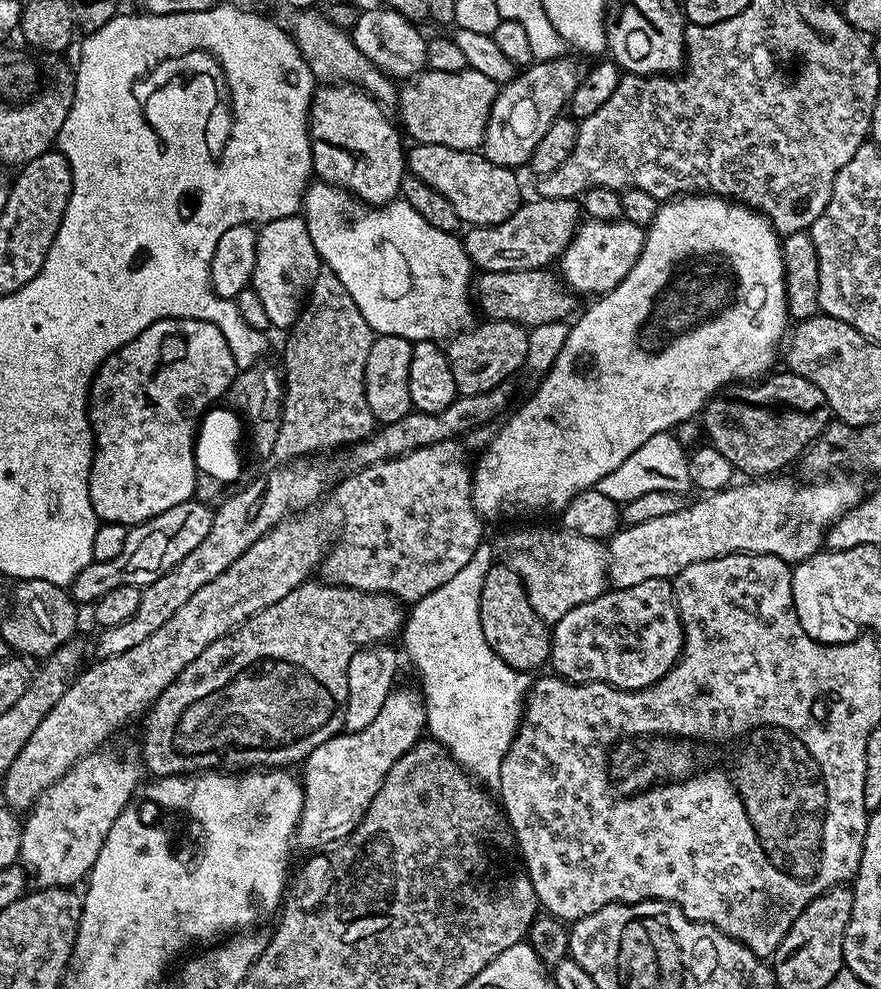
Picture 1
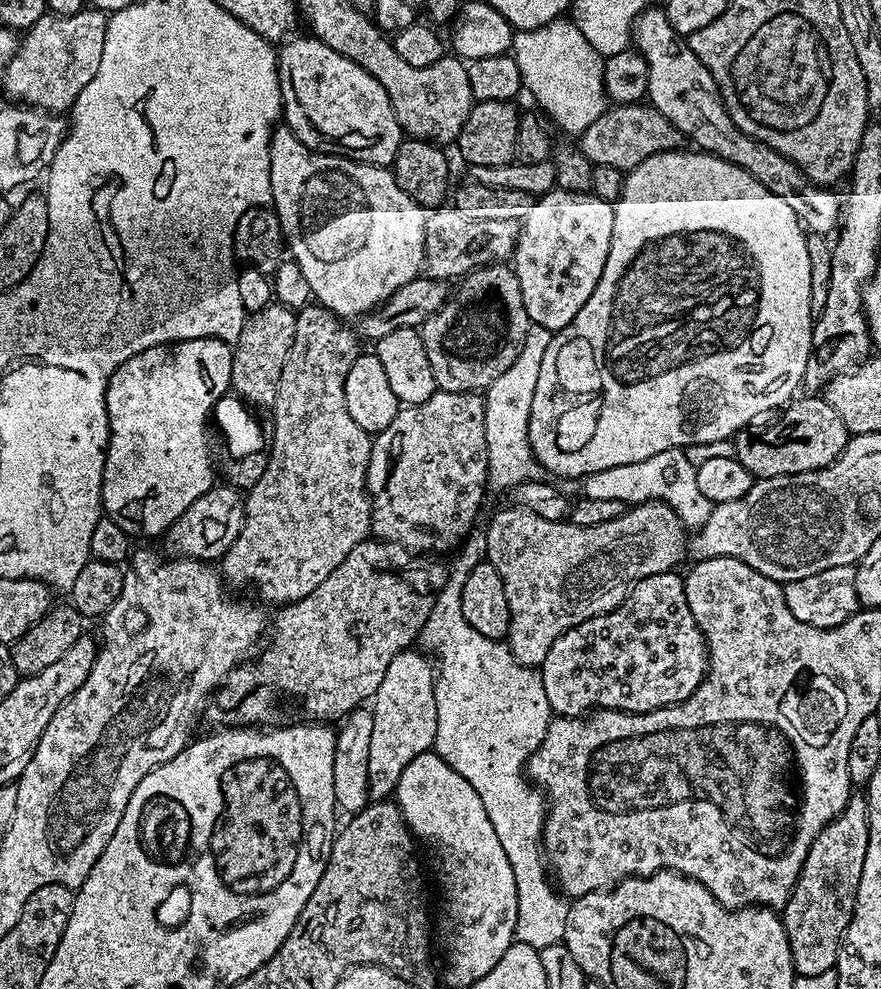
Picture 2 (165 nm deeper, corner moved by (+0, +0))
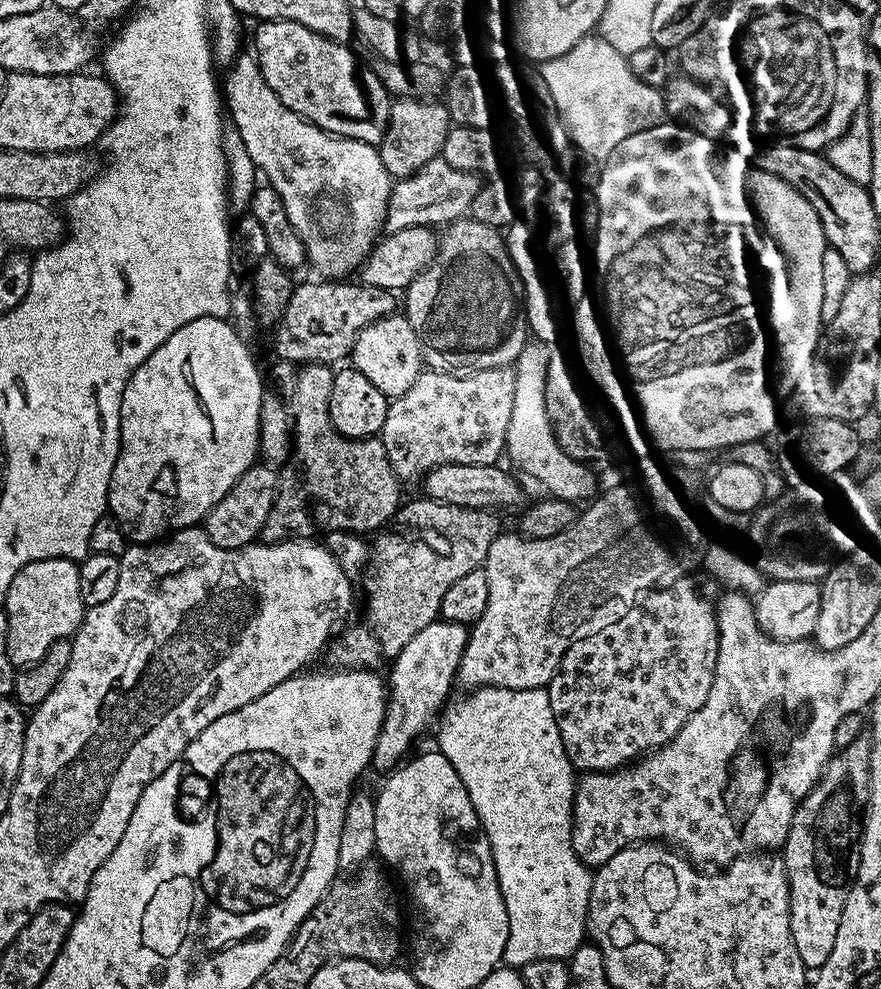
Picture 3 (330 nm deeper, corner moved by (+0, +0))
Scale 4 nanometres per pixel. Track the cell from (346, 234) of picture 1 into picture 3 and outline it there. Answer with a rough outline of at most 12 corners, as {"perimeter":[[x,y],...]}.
{"perimeter":[[237,55],[222,99],[307,263],[351,277],[388,218],[379,147],[332,136]]}

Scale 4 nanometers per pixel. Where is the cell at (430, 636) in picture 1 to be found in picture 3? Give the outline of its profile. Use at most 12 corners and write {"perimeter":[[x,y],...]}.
{"perimeter":[[547,688],[439,717],[492,847],[503,963],[567,961],[593,869]]}

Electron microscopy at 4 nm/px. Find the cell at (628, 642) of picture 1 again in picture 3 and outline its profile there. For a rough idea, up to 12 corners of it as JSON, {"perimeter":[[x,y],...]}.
{"perimeter":[[718,588],[647,593],[547,689],[577,773],[669,744],[714,686]]}

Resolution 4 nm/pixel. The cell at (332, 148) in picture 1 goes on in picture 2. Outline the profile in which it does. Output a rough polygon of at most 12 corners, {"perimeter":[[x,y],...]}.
{"perimeter":[[311,35],[278,48],[283,123],[311,152],[391,166],[386,90]]}

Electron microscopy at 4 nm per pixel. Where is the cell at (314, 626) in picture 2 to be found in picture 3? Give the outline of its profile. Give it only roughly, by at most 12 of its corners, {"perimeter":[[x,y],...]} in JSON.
{"perimeter":[[427,498],[375,533],[333,669],[395,661],[483,565],[495,511]]}

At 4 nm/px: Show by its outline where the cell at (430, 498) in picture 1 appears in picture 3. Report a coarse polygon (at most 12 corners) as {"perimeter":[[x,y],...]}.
{"perimeter":[[511,367],[431,370],[388,405],[378,438],[401,481],[494,464]]}

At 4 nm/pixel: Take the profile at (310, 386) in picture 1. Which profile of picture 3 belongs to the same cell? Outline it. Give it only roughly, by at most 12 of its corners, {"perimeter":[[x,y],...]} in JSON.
{"perimeter":[[297,371],[294,447],[275,511],[375,533],[402,481],[379,438],[332,425],[334,372]]}

